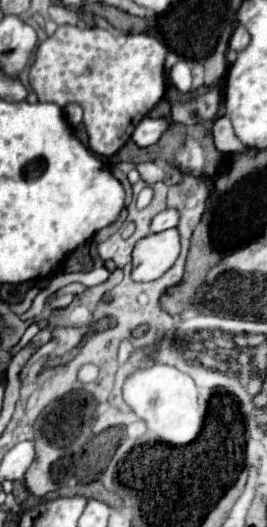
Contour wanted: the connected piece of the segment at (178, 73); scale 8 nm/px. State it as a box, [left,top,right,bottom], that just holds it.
[169,60,191,92]

